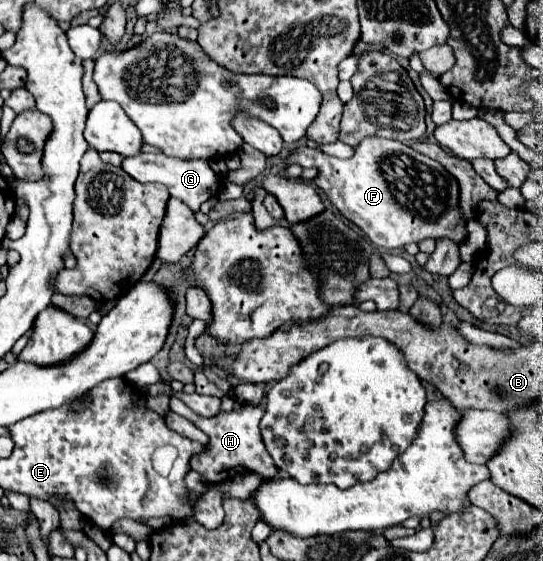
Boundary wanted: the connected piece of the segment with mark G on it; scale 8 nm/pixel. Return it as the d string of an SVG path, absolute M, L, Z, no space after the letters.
M140 153L136 157L128 157L122 161L120 165L132 179L140 181L140 183L162 183L170 189L170 195L184 201L194 213L200 209L200 205L214 197L220 189L220 179L216 177L216 173L210 169L206 159L176 159L164 153L152 155L152 153Z

